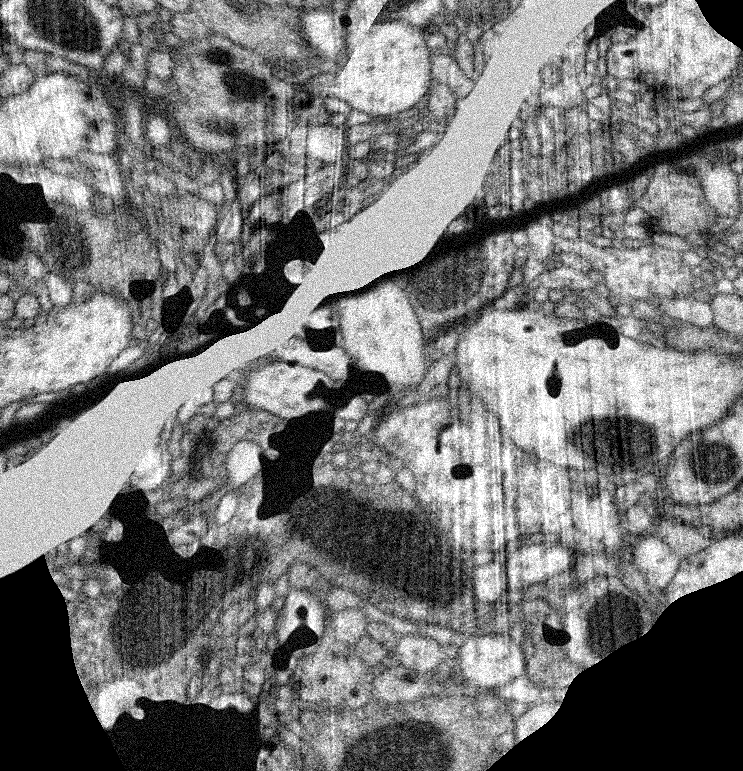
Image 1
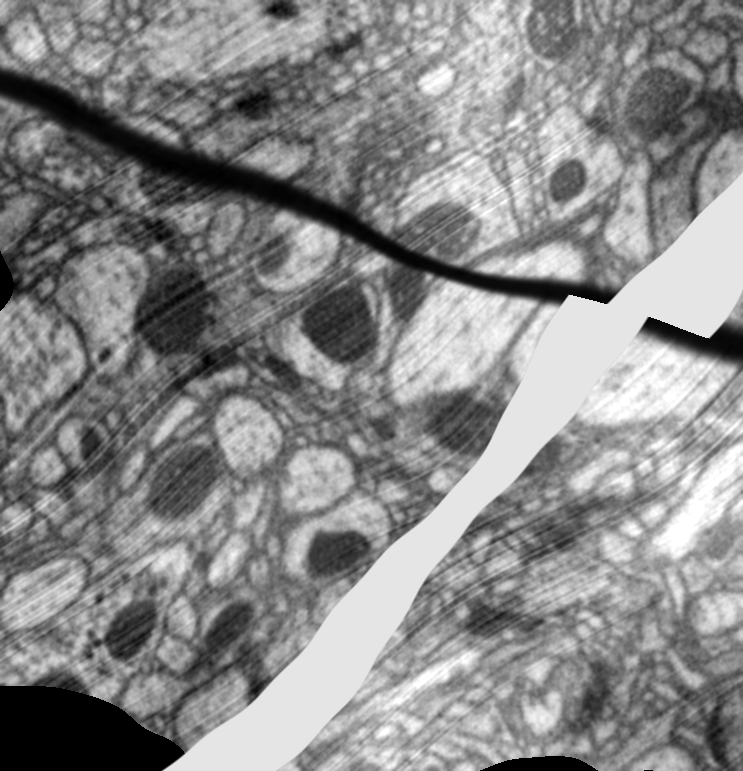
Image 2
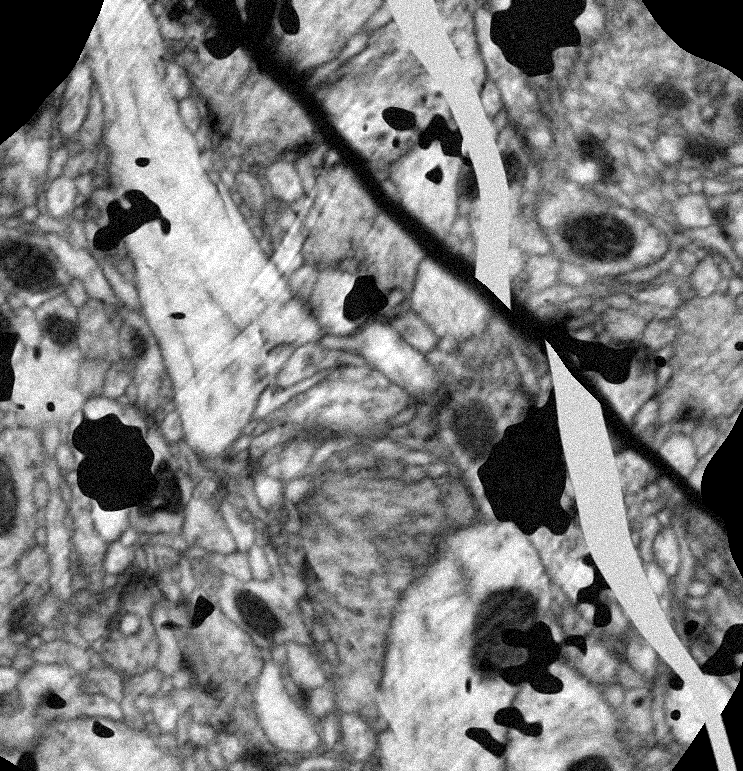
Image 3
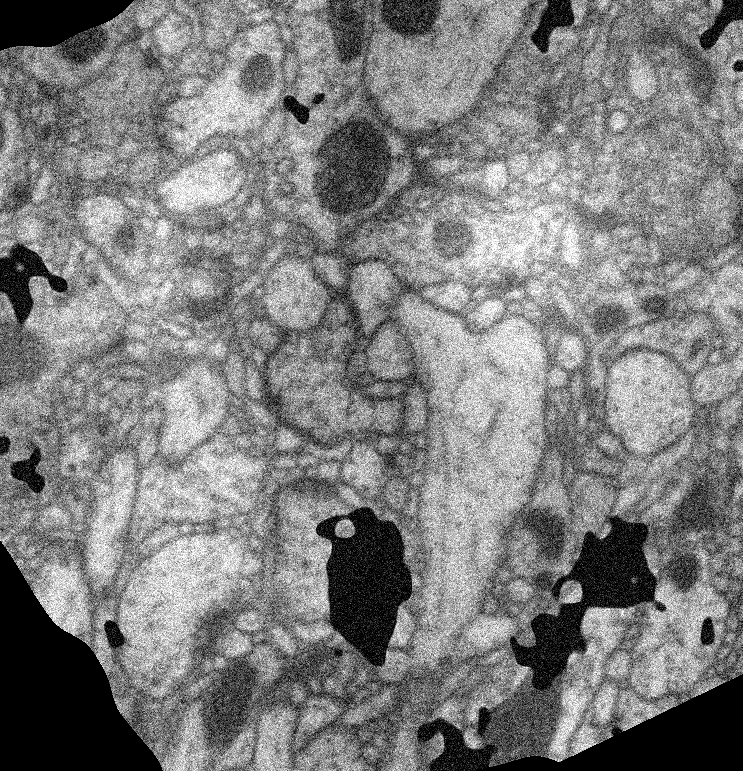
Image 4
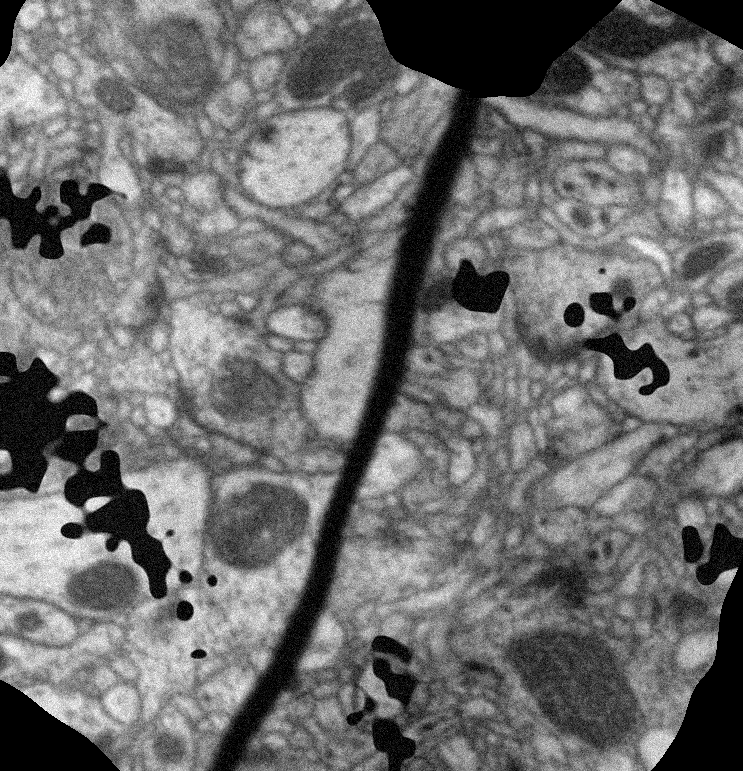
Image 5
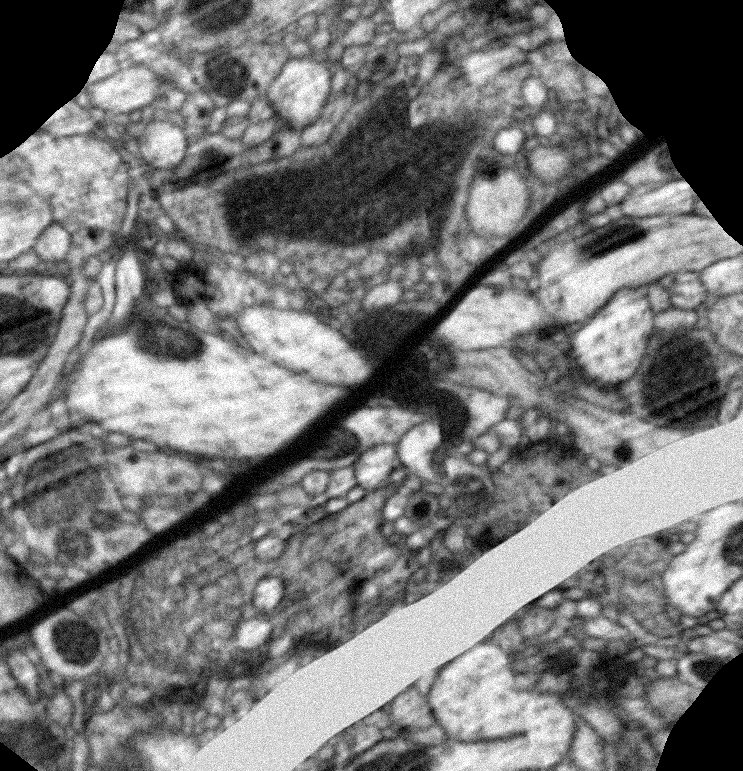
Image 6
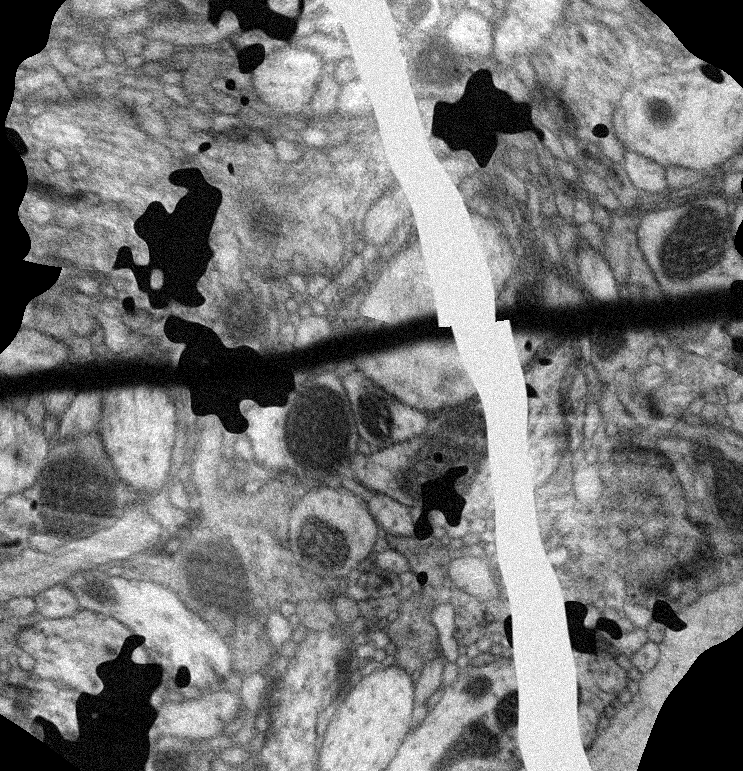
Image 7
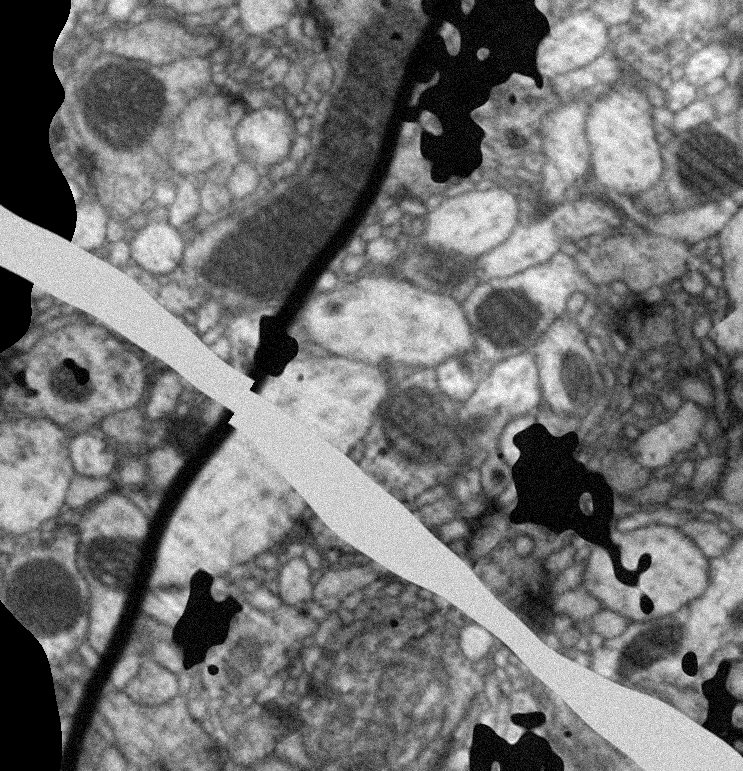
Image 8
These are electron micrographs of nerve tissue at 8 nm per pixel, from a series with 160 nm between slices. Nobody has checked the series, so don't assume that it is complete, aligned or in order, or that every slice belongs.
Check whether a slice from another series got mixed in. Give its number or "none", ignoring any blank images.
none

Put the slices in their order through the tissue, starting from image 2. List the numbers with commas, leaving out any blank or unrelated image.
2, 7, 6, 8, 1, 5, 4, 3

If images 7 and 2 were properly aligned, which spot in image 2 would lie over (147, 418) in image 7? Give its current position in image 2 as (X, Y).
(267, 459)

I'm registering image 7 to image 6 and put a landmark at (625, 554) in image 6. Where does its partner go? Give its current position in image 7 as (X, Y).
(213, 566)

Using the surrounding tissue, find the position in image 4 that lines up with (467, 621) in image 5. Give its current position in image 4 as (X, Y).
(121, 303)

